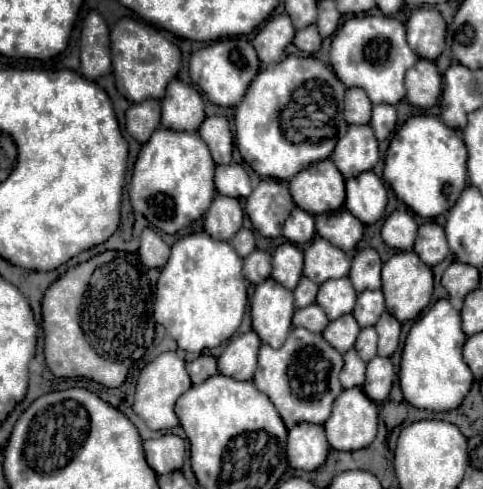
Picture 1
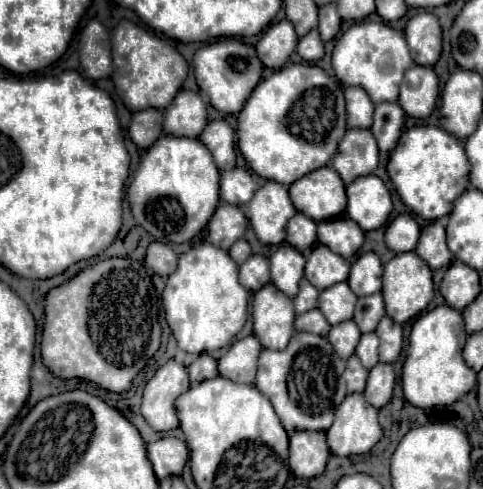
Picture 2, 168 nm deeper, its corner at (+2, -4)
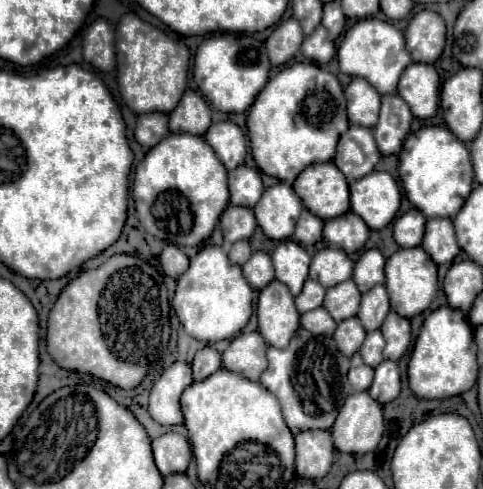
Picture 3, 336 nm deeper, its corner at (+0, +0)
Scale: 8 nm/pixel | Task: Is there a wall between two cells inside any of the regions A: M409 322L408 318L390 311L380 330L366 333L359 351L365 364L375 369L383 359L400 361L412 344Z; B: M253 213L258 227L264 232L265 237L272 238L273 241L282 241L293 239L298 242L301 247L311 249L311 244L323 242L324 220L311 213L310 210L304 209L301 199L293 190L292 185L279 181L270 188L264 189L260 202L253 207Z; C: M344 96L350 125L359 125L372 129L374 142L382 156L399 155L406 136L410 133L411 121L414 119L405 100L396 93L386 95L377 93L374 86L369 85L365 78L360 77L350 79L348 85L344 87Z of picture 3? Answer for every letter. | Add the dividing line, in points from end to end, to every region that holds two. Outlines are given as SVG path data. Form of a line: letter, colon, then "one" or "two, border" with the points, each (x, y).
A: two, border (380, 330), (385, 342), (381, 353), (384, 358)
B: two, border (303, 208), (296, 220), (291, 237)
C: two, border (382, 95), (378, 117), (372, 129)

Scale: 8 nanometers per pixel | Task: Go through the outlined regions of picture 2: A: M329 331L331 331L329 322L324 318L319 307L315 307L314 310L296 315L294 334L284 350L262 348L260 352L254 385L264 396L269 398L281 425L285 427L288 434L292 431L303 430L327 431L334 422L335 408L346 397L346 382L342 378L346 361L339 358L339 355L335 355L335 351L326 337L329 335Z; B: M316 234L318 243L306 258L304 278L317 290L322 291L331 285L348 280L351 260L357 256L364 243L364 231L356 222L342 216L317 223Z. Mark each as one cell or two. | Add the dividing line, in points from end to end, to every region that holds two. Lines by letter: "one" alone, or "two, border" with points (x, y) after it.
A: two, border (294, 331), (302, 330), (325, 337)
B: two, border (318, 243), (323, 243), (336, 253), (350, 260)

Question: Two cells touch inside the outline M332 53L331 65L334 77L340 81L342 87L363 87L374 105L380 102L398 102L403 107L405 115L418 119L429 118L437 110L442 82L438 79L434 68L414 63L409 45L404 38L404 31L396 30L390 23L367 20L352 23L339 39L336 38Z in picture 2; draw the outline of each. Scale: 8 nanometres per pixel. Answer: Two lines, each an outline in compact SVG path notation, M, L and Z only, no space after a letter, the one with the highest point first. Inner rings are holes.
M367 20L352 23L335 41L331 65L334 77L342 87L363 87L374 105L380 102L398 102L400 82L406 70L414 66L404 31L393 28L384 21Z
M414 63L400 82L398 103L409 117L429 118L438 108L441 86L434 68Z

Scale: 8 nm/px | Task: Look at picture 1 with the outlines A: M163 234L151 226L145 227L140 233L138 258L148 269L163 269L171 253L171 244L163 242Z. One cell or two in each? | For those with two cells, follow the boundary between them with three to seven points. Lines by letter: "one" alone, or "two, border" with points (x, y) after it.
A: one

